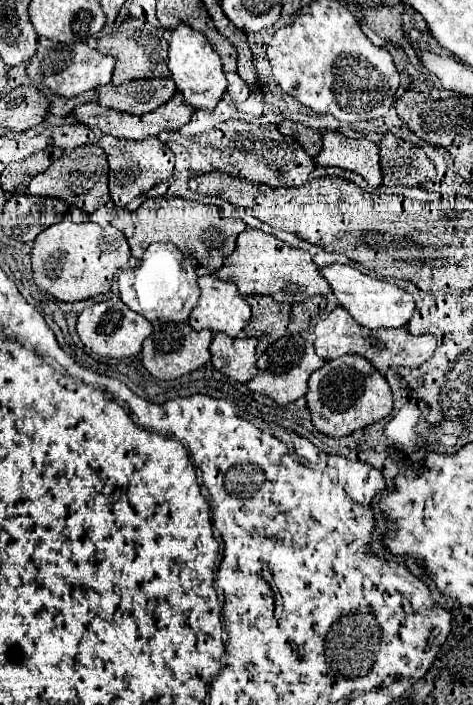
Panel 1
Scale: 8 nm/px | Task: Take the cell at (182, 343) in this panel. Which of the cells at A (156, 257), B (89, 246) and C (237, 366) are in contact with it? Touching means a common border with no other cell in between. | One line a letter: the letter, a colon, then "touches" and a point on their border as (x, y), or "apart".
A: touches (169, 321)
B: apart
C: touches (209, 348)

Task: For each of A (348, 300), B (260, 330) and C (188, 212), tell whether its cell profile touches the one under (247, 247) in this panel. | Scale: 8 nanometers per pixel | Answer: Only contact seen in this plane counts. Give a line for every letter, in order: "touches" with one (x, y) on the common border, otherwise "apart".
A: touches (325, 280)
B: touches (266, 295)
C: touches (233, 250)

